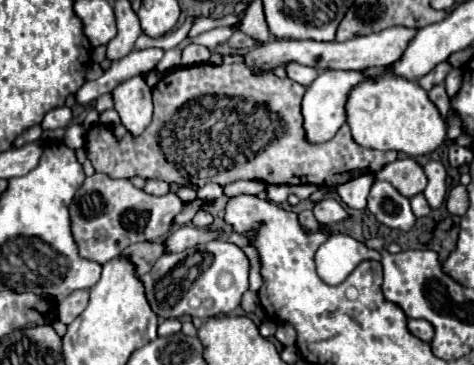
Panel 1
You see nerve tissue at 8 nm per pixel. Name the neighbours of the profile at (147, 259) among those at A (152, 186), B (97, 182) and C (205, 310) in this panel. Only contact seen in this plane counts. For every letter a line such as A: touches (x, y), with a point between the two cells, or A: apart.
A: apart
B: touches (138, 242)
C: touches (152, 265)

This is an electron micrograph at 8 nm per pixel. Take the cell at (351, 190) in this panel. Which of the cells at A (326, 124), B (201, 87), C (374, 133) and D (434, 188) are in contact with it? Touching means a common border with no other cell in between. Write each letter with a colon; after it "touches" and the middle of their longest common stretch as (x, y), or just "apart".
A: apart
B: touches (356, 176)
C: apart
D: apart

